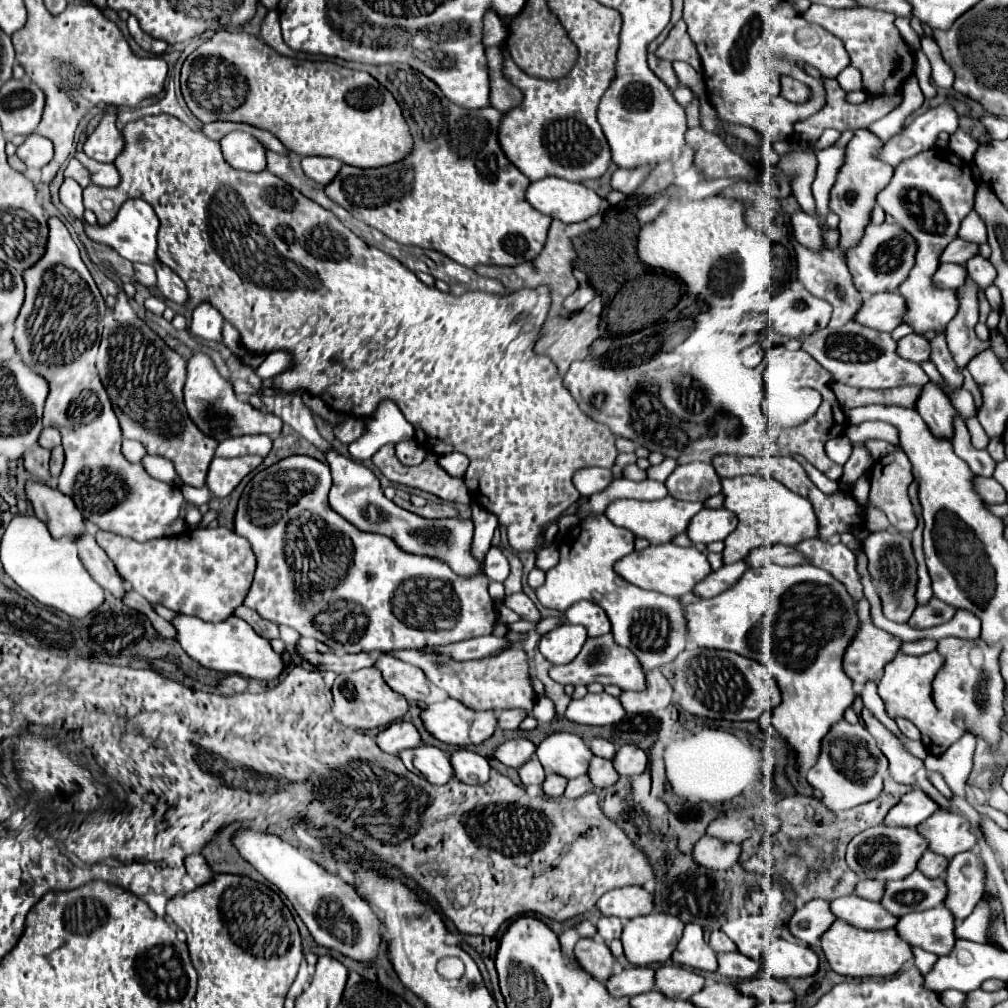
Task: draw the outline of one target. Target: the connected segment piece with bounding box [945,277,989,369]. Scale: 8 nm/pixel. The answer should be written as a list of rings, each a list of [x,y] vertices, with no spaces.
[[[965,277],[965,283],[955,291],[959,299],[959,311],[949,321],[945,333],[947,333],[949,351],[953,353],[953,359],[957,361],[957,365],[961,365],[963,369],[969,363],[969,359],[977,355],[981,349],[989,347],[989,343],[979,341],[973,331],[979,317],[979,301],[977,301],[979,285],[973,283],[969,277]]]

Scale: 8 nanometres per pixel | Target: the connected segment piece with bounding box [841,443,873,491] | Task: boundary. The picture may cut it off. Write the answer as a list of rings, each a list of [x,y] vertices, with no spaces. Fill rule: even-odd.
[[[853,445],[851,457],[849,461],[843,465],[843,477],[841,477],[841,489],[849,491],[853,481],[859,479],[863,473],[869,471],[869,467],[873,465],[873,457],[869,455],[869,451],[865,449],[865,445]]]

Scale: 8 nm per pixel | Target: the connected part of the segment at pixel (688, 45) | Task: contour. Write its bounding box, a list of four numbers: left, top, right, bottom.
[655,21,701,73]

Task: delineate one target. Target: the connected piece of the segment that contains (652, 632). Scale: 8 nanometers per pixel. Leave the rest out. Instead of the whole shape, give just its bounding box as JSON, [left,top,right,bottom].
[535,515,685,669]

